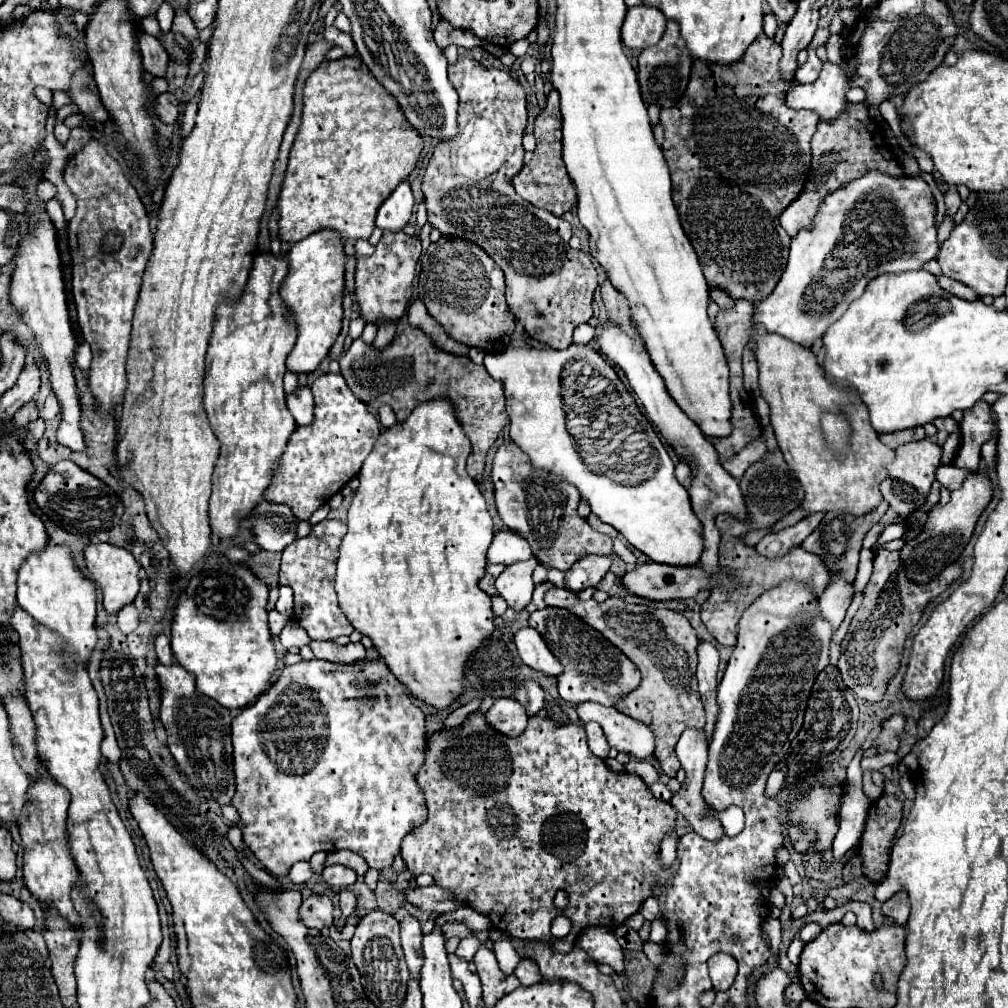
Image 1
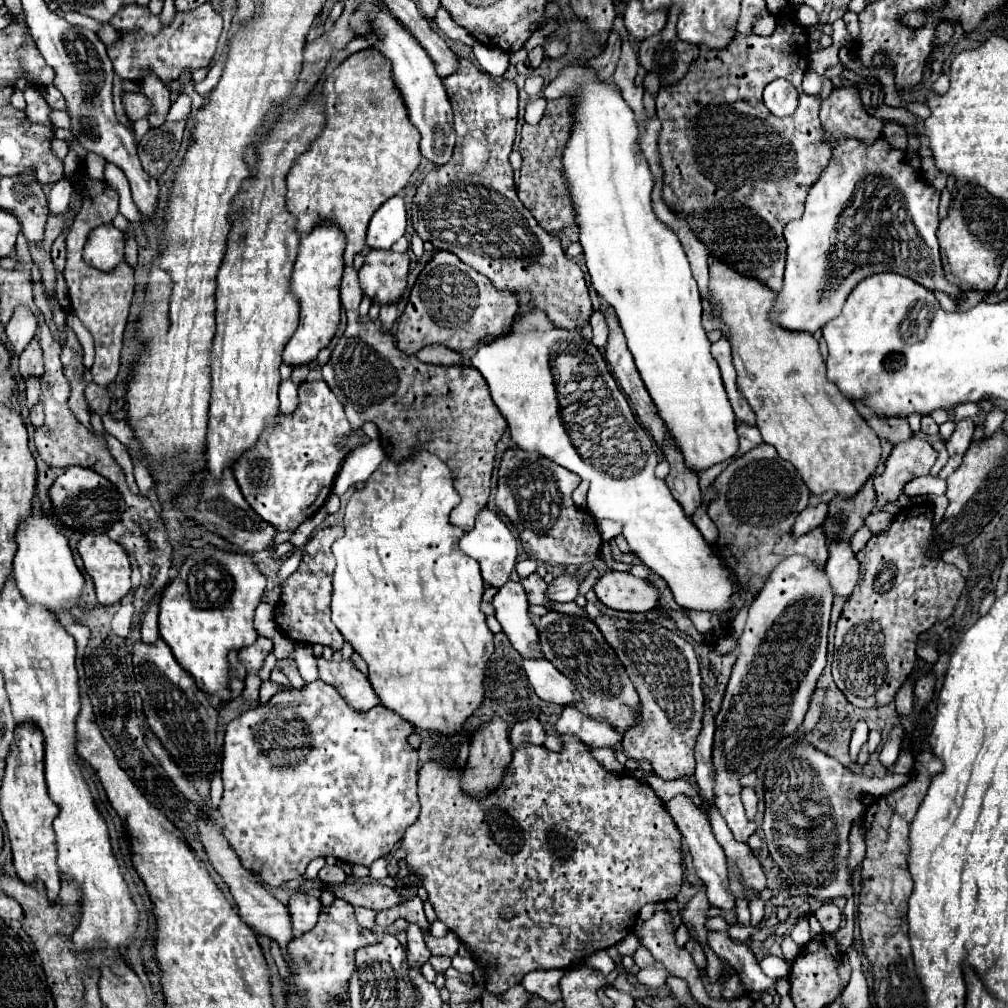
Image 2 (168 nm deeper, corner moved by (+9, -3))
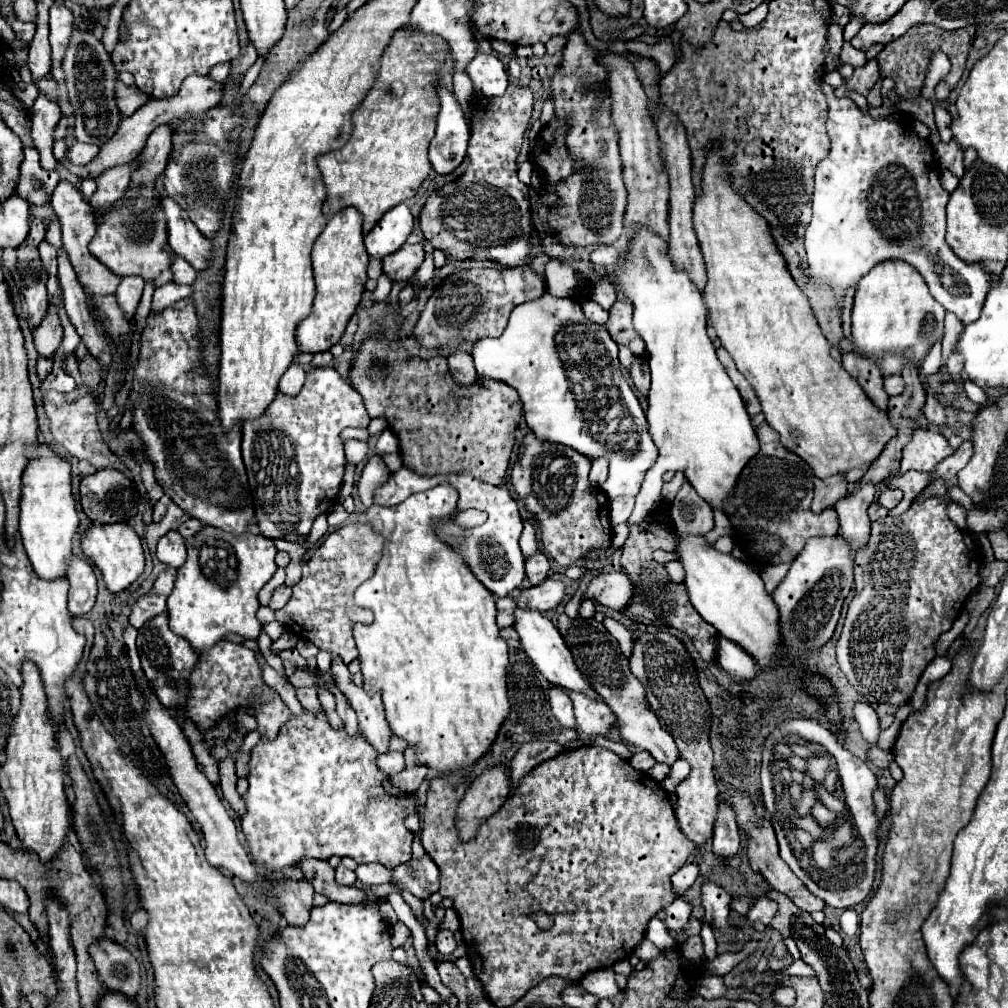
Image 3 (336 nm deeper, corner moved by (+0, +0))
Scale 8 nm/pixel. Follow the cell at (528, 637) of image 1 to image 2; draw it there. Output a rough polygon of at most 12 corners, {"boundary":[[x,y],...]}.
{"boundary":[[546,659],[522,663],[536,695],[554,705],[582,699]]}

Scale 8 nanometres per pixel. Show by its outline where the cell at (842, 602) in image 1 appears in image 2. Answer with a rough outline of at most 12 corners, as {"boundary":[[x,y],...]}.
{"boundary":[[850,539],[830,543],[826,573],[836,595],[858,583],[858,559]]}

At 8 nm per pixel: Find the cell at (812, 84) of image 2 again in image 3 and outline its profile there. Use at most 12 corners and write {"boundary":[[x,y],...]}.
{"boundary":[[827,82],[807,278],[841,312],[903,260],[963,324],[991,276],[945,242],[949,192],[909,122]]}

